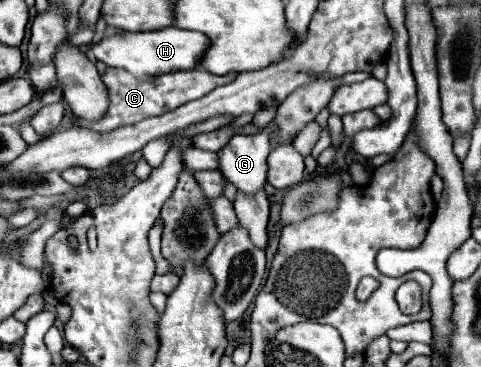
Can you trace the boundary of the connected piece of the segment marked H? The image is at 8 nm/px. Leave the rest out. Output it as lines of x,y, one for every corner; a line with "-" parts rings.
173,26
153,30
153,32
121,32
105,36
101,42
93,44
93,54
99,62
111,66
111,68
123,68
131,74
167,74
177,70
191,70
199,56
209,46
207,36
199,32
187,32

